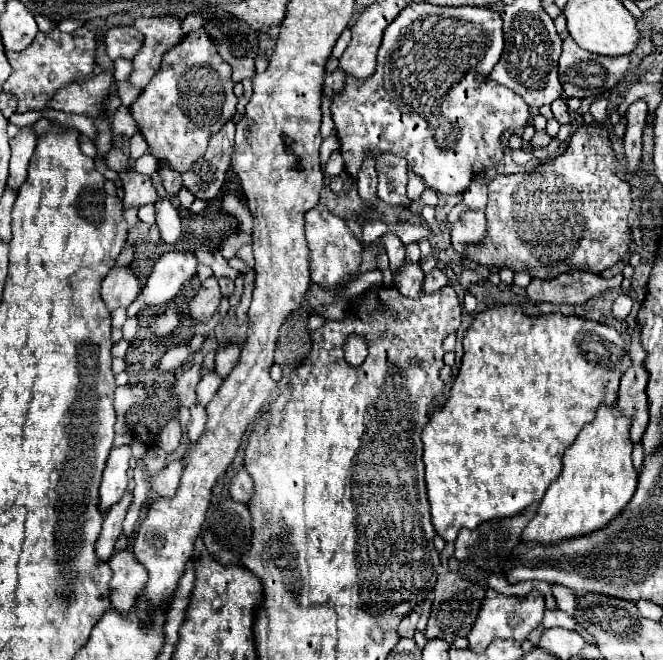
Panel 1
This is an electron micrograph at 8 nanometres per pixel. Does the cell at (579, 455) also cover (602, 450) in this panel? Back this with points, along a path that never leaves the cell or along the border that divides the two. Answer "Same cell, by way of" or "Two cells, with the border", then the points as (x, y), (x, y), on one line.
Same cell, by way of (597, 453)

